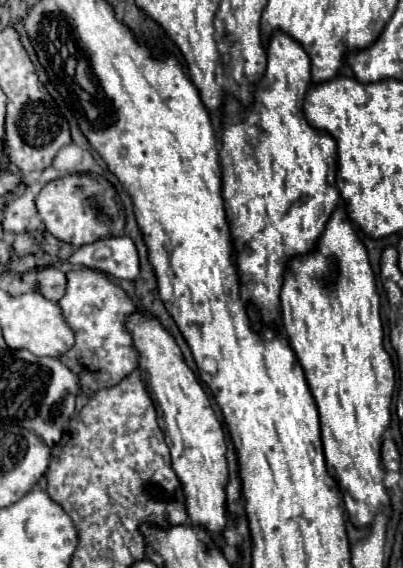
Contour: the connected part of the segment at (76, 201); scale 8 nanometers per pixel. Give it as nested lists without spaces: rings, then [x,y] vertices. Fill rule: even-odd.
[[[84,172],[68,174],[48,182],[36,196],[36,208],[46,230],[54,238],[72,246],[84,246],[100,238],[118,236],[122,232],[124,224],[120,218],[120,202],[116,198],[118,194],[114,186],[104,176]]]

